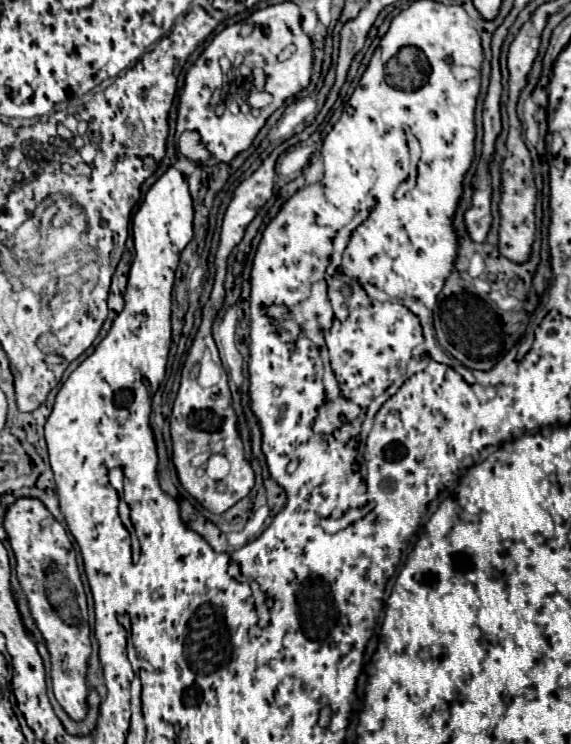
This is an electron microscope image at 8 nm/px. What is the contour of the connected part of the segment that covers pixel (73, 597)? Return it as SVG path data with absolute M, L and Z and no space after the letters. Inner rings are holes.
M16 500L4 520L10 546L16 556L16 574L28 596L32 616L46 640L52 660L52 686L58 704L74 722L82 722L88 714L88 660L92 652L88 604L80 580L76 550L54 516L40 500Z

